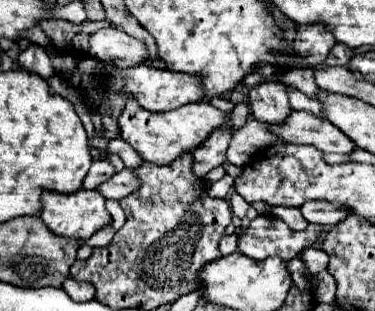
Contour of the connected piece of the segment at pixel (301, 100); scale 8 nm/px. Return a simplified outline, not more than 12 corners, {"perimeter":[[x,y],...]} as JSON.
{"perimeter":[[291,86],[286,91],[294,110],[321,117],[321,105]]}

